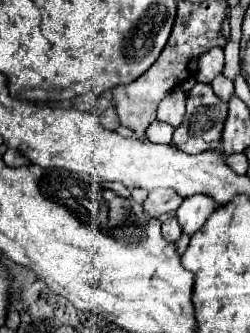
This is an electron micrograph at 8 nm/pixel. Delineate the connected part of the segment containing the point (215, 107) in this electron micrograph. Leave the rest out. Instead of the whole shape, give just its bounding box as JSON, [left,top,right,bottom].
[173,84,227,154]

